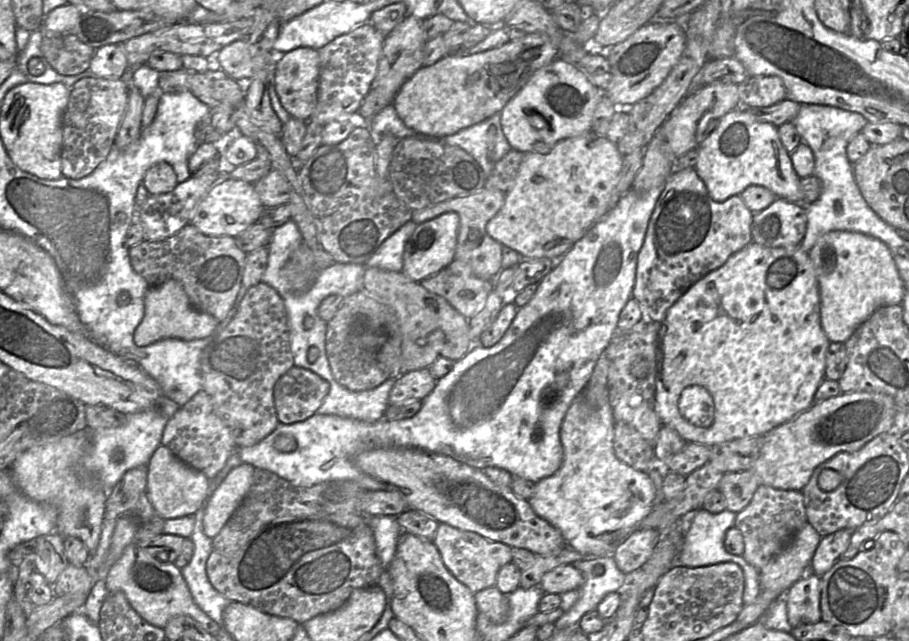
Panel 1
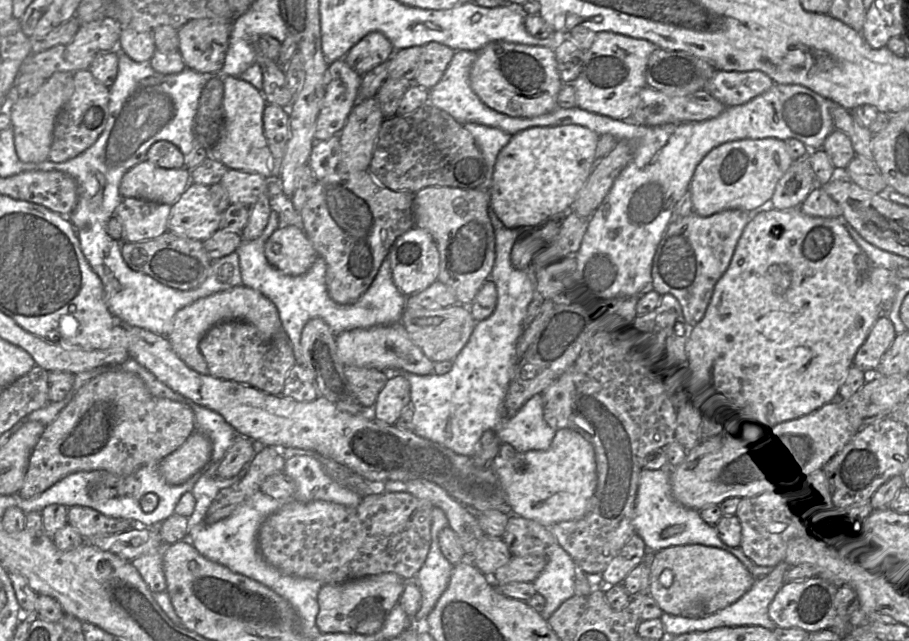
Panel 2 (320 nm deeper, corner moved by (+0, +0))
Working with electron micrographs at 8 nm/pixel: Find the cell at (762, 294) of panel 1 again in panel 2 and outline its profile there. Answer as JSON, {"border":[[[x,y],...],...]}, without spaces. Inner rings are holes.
{"border":[[[799,207],[785,210],[771,209],[765,212],[758,213],[748,222],[748,224],[744,228],[742,235],[736,245],[729,267],[722,275],[722,277],[717,281],[713,290],[711,300],[703,318],[691,328],[689,337],[685,344],[683,367],[693,389],[694,397],[698,398],[703,403],[703,405],[706,407],[711,415],[717,415],[721,417],[728,423],[729,427],[734,427],[744,431],[767,429],[781,422],[793,420],[810,414],[823,405],[832,401],[836,401],[838,399],[840,386],[843,383],[848,370],[853,366],[853,360],[857,351],[865,342],[872,327],[882,315],[882,309],[880,307],[880,295],[876,292],[876,288],[872,286],[872,284],[868,280],[868,273],[872,267],[873,264],[868,259],[863,250],[858,246],[858,244],[852,239],[849,232],[847,231],[846,224],[842,219],[812,217],[804,214]]]}

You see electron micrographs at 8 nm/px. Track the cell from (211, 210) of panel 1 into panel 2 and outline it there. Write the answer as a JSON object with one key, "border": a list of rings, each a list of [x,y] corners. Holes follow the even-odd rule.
{"border":[[[190,183],[170,206],[169,232],[204,241],[219,230],[221,213],[213,203],[208,186]]]}

